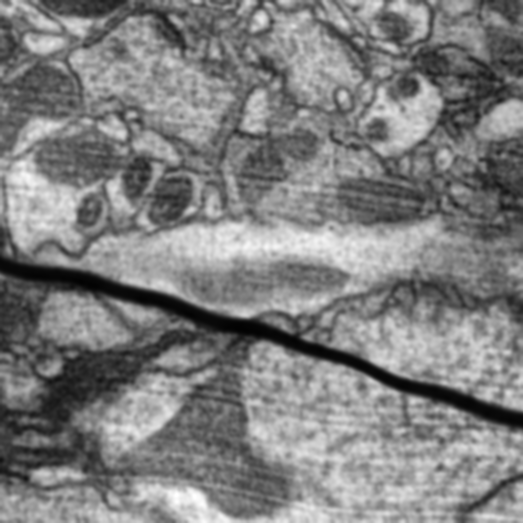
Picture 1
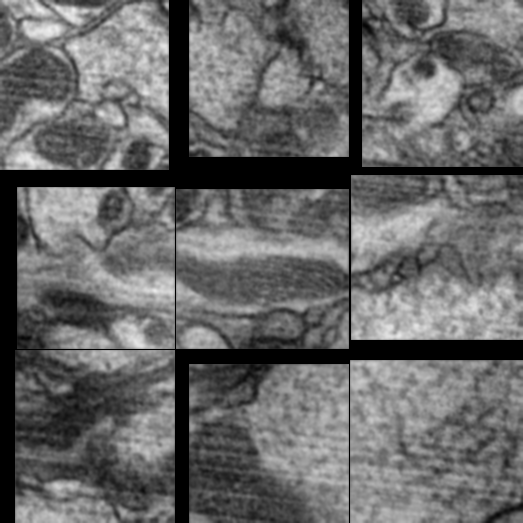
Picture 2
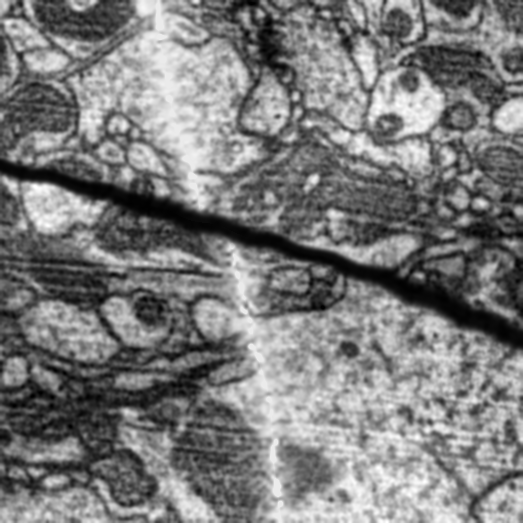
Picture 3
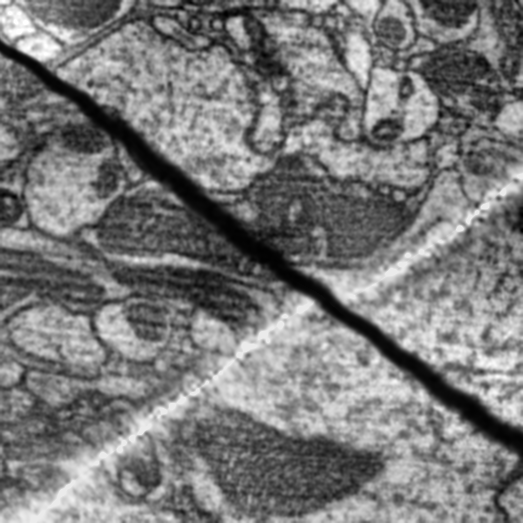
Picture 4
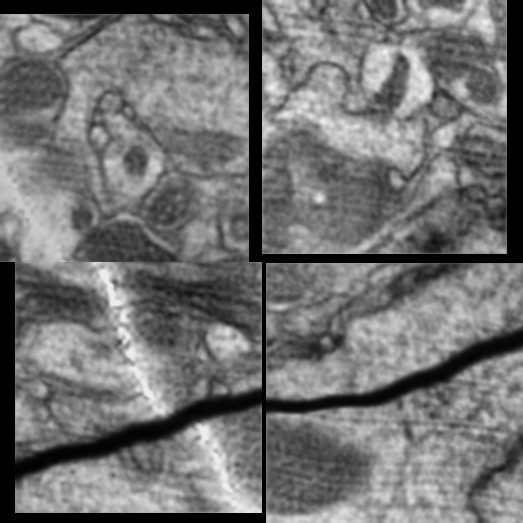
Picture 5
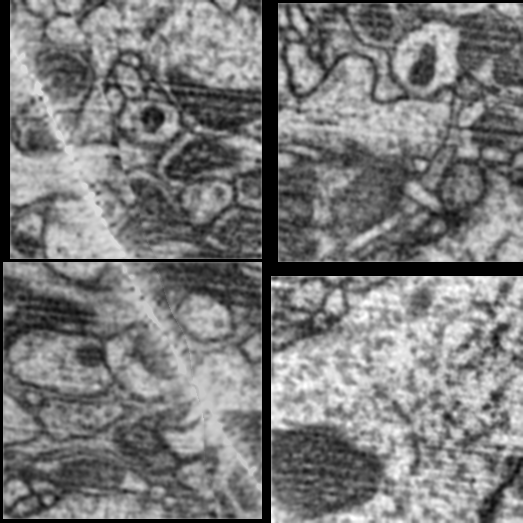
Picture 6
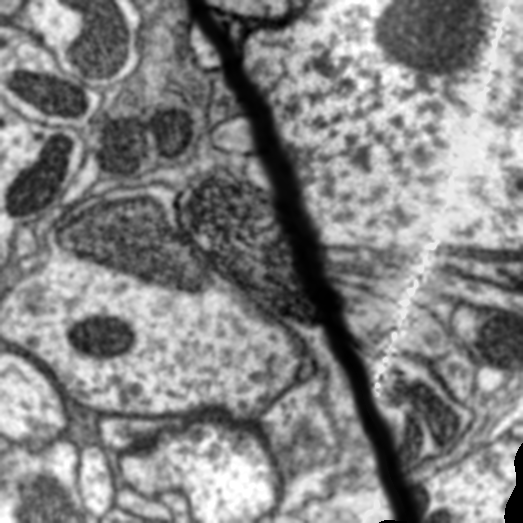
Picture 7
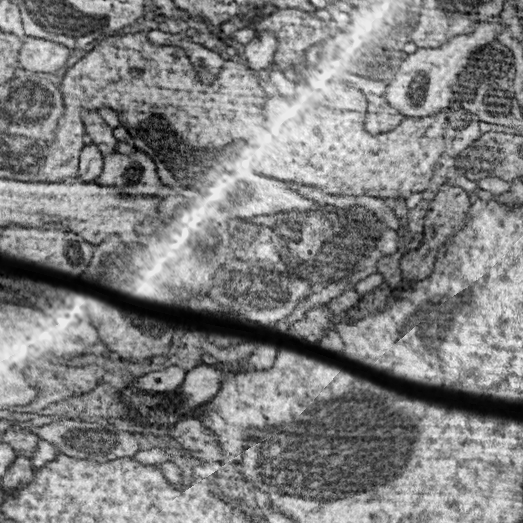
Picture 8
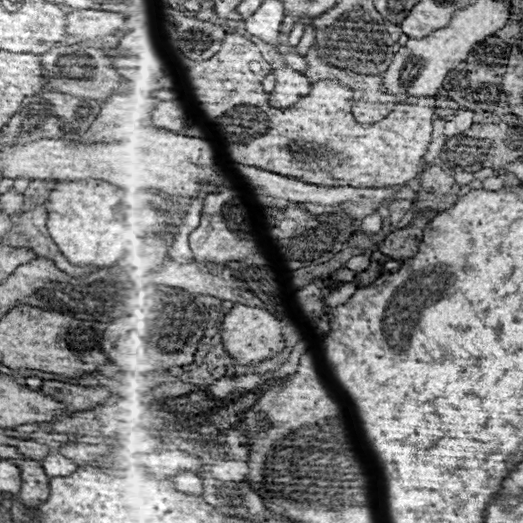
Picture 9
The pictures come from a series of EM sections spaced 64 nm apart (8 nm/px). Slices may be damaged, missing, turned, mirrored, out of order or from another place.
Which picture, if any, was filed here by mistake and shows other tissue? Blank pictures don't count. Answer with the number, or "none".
7

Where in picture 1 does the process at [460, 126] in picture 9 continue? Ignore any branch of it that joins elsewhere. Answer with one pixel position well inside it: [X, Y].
[444, 159]

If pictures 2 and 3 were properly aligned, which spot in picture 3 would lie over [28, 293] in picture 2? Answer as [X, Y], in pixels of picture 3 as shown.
[19, 270]

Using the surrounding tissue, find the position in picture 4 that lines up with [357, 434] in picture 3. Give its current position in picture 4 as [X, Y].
[373, 435]

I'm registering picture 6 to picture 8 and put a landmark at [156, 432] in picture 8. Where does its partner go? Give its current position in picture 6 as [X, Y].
[169, 469]

